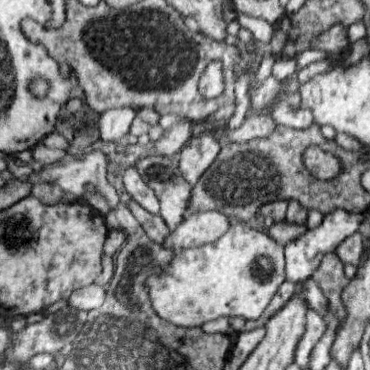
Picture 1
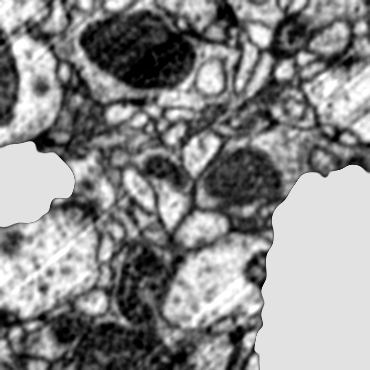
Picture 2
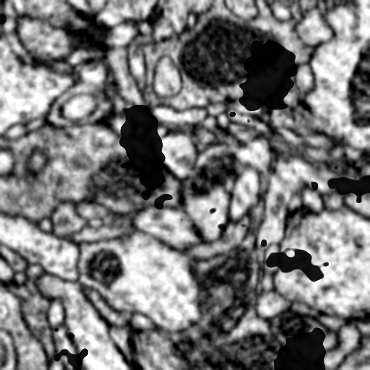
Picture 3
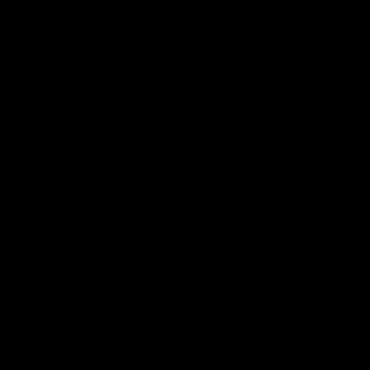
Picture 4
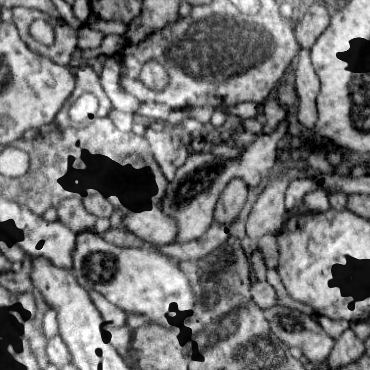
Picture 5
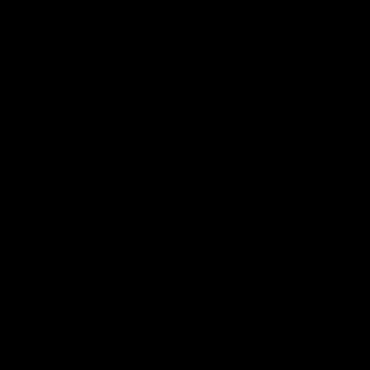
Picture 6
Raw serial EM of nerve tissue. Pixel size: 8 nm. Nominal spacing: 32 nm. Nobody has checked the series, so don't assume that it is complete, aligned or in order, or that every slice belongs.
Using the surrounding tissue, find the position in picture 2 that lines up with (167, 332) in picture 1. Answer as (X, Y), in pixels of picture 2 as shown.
(175, 338)

